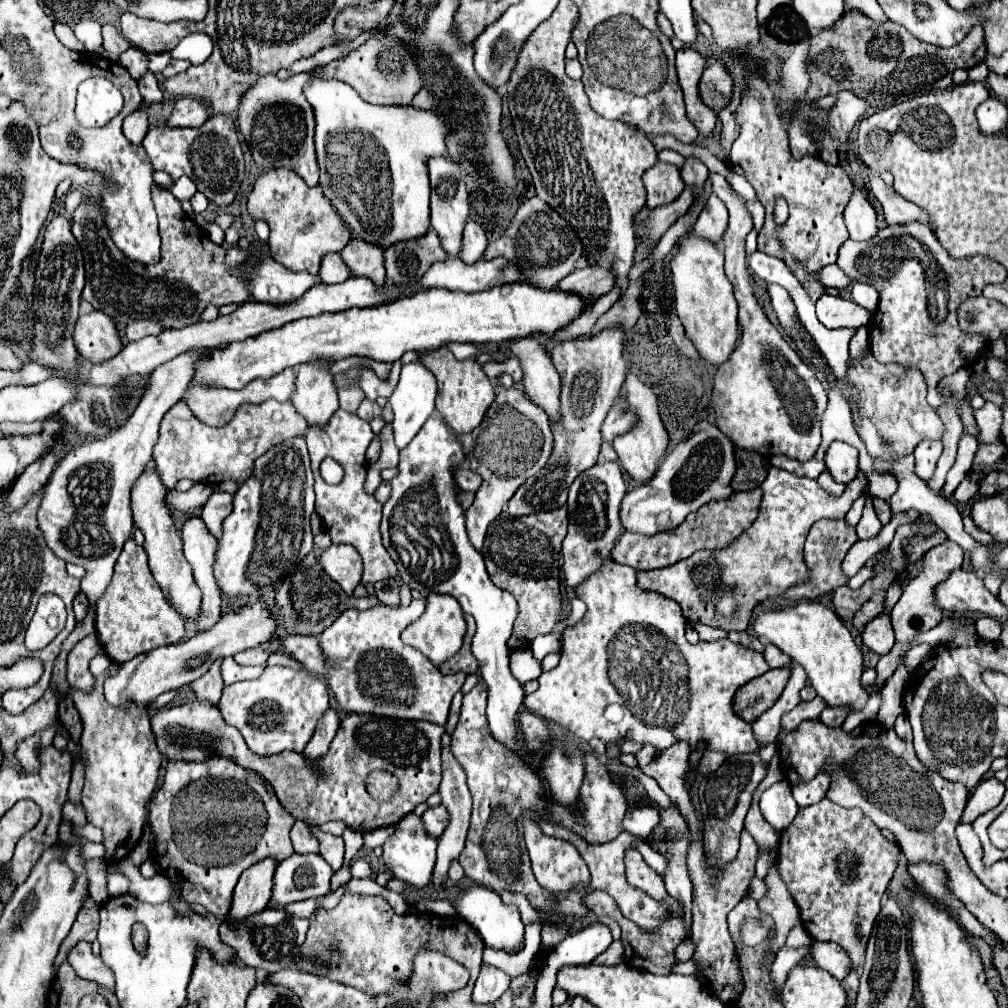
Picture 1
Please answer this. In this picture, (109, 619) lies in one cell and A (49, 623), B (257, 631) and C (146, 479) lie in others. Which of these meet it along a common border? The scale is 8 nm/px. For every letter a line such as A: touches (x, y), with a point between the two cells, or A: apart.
A: apart
B: touches (150, 651)
C: touches (159, 586)

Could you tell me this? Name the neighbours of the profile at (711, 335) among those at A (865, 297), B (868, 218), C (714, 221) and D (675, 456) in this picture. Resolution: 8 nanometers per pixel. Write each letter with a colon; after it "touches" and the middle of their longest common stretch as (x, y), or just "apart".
A: apart
B: apart
C: touches (704, 238)
D: apart

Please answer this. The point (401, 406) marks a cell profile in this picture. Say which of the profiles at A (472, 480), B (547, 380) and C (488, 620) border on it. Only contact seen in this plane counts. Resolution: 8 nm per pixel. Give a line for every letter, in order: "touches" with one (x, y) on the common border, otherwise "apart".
A: apart
B: apart
C: touches (417, 431)

